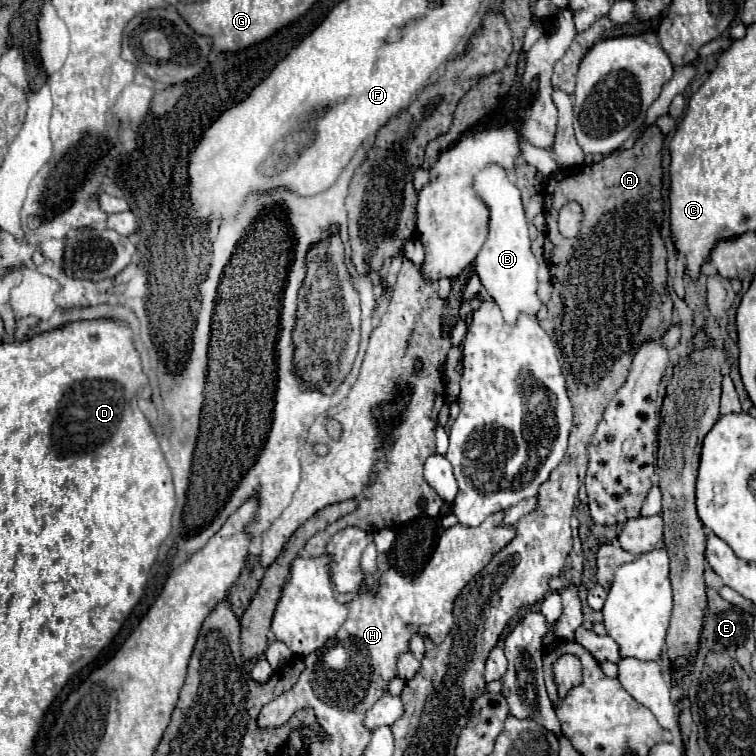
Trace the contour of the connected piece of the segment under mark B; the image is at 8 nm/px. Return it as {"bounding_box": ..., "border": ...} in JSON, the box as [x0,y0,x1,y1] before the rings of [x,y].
{"bounding_box":[473,164,541,324],"border":[[[487,164],[473,178],[473,192],[489,210],[489,232],[483,248],[475,258],[475,272],[479,274],[487,292],[499,304],[505,322],[513,324],[521,312],[535,316],[541,308],[541,300],[537,296],[537,260],[531,252],[521,192],[511,180],[509,170],[497,164]]]}

